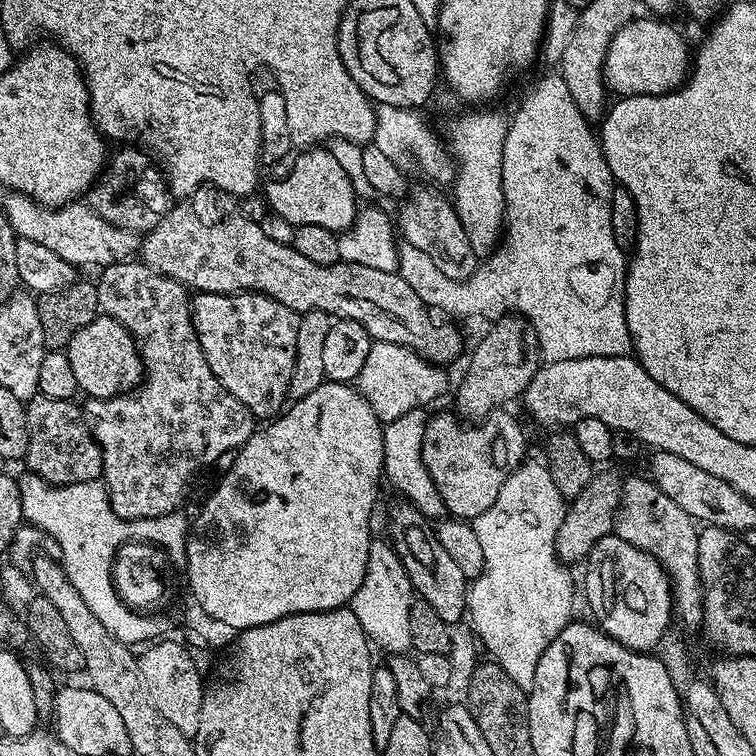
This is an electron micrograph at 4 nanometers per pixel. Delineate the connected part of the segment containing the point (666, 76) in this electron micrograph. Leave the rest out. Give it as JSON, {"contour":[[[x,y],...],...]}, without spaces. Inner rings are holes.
{"contour":[[[634,18],[618,34],[606,50],[604,83],[617,97],[661,96],[674,92],[687,81],[690,75],[690,48],[680,37],[680,32],[664,18]],[[617,92],[617,93],[616,93]]]}

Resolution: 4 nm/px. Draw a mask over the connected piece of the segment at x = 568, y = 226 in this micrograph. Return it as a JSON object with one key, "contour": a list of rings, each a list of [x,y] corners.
{"contour":[[[559,74],[542,77],[521,98],[516,112],[514,108],[511,113],[509,132],[506,134],[502,151],[502,194],[505,195],[504,227],[502,239],[497,244],[495,251],[477,267],[476,273],[468,280],[455,280],[454,278],[446,278],[446,274],[442,274],[442,270],[438,270],[438,266],[434,266],[434,258],[422,254],[422,250],[418,250],[418,246],[410,246],[406,243],[399,245],[399,274],[410,286],[410,290],[414,290],[414,294],[418,294],[418,298],[422,298],[422,302],[428,305],[429,309],[435,310],[437,313],[445,312],[448,315],[445,317],[448,318],[456,318],[452,316],[481,316],[484,322],[501,320],[503,316],[513,314],[523,316],[538,338],[541,357],[548,362],[562,362],[563,360],[590,358],[591,356],[627,356],[633,351],[632,335],[626,326],[626,314],[624,313],[626,254],[620,249],[618,242],[614,242],[614,230],[610,226],[610,206],[614,199],[614,193],[612,193],[614,181],[604,153],[600,149],[599,141],[593,129],[591,132],[590,128],[589,121],[578,110],[574,98],[570,98],[570,89]]]}

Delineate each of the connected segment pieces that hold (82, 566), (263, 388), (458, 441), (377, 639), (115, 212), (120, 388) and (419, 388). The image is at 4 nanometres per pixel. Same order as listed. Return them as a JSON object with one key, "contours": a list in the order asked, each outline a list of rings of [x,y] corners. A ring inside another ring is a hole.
{"contours":[[[[24,474],[19,477],[19,482],[24,520],[41,528],[60,547],[58,559],[64,565],[64,573],[74,584],[74,590],[82,594],[86,606],[90,606],[98,622],[102,622],[102,626],[106,626],[106,630],[110,630],[118,642],[129,646],[144,646],[161,639],[165,635],[164,620],[132,616],[132,612],[126,611],[120,605],[120,600],[112,596],[112,584],[108,584],[108,556],[112,556],[112,544],[124,540],[124,536],[135,534],[161,540],[167,552],[172,552],[176,560],[181,560],[188,549],[189,517],[184,517],[183,511],[177,510],[158,518],[129,523],[114,514],[112,504],[108,501],[108,489],[95,480],[81,484],[48,484],[38,475]]],[[[202,292],[193,295],[190,303],[192,325],[196,327],[196,337],[214,378],[218,378],[220,385],[234,398],[238,398],[242,406],[251,410],[253,416],[257,418],[279,416],[289,399],[288,387],[296,353],[297,313],[282,306],[282,302],[260,292],[234,292],[230,296],[223,296],[217,292]]],[[[508,410],[491,412],[486,419],[471,426],[465,426],[451,411],[448,412],[434,417],[433,420],[431,417],[425,423],[422,462],[434,482],[436,493],[442,498],[445,513],[458,520],[475,522],[481,514],[490,510],[490,506],[494,506],[494,498],[498,498],[498,490],[502,490],[508,475],[525,463],[524,451],[527,450],[528,444],[524,441],[524,432],[520,429],[519,422]]],[[[373,539],[368,551],[366,574],[362,578],[362,586],[358,586],[358,590],[353,594],[350,607],[358,622],[362,622],[362,630],[369,641],[377,649],[385,648],[385,653],[388,654],[404,654],[411,649],[408,615],[413,599],[412,583],[395,548],[387,539]]],[[[120,146],[111,153],[110,172],[101,175],[98,183],[87,193],[86,203],[93,208],[99,216],[106,218],[112,224],[122,226],[126,230],[137,234],[147,234],[152,231],[153,221],[157,219],[156,204],[144,197],[144,188],[157,188],[162,194],[168,192],[168,182],[165,173],[159,167],[151,168],[147,151],[136,146]],[[116,188],[121,188],[124,193],[116,200]],[[144,216],[148,220],[144,220]]],[[[103,314],[97,315],[94,322],[90,322],[90,326],[82,326],[82,330],[78,330],[78,334],[74,334],[74,338],[70,338],[68,347],[66,349],[68,357],[70,358],[70,367],[74,370],[74,378],[76,379],[76,387],[81,393],[85,392],[85,397],[94,399],[94,400],[108,400],[111,396],[123,396],[135,389],[137,385],[143,381],[144,378],[144,359],[140,356],[140,350],[136,347],[136,340],[131,336],[131,334],[126,331],[120,323],[117,322],[114,318],[105,316]]],[[[373,343],[370,354],[366,354],[366,366],[362,366],[358,377],[358,390],[366,398],[370,410],[381,422],[397,420],[402,414],[423,409],[423,404],[432,404],[448,388],[448,376],[443,367],[428,363],[413,348],[403,348],[397,344]]]]}

